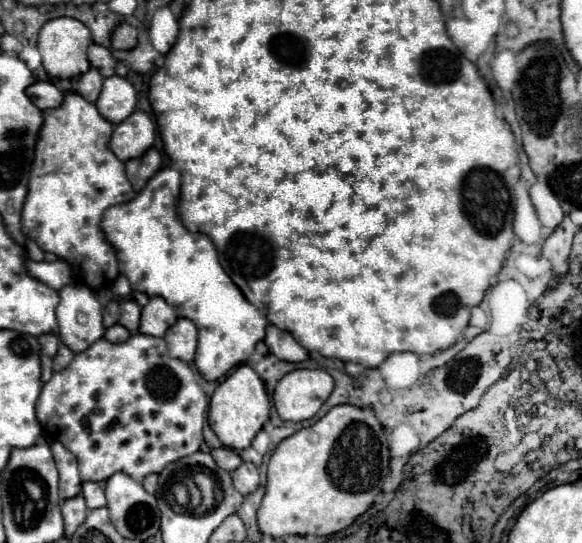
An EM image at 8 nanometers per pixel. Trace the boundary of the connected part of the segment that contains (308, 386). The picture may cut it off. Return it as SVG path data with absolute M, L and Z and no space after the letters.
M293 370L285 374L275 392L273 404L281 420L303 422L313 418L333 392L333 378L325 370Z

